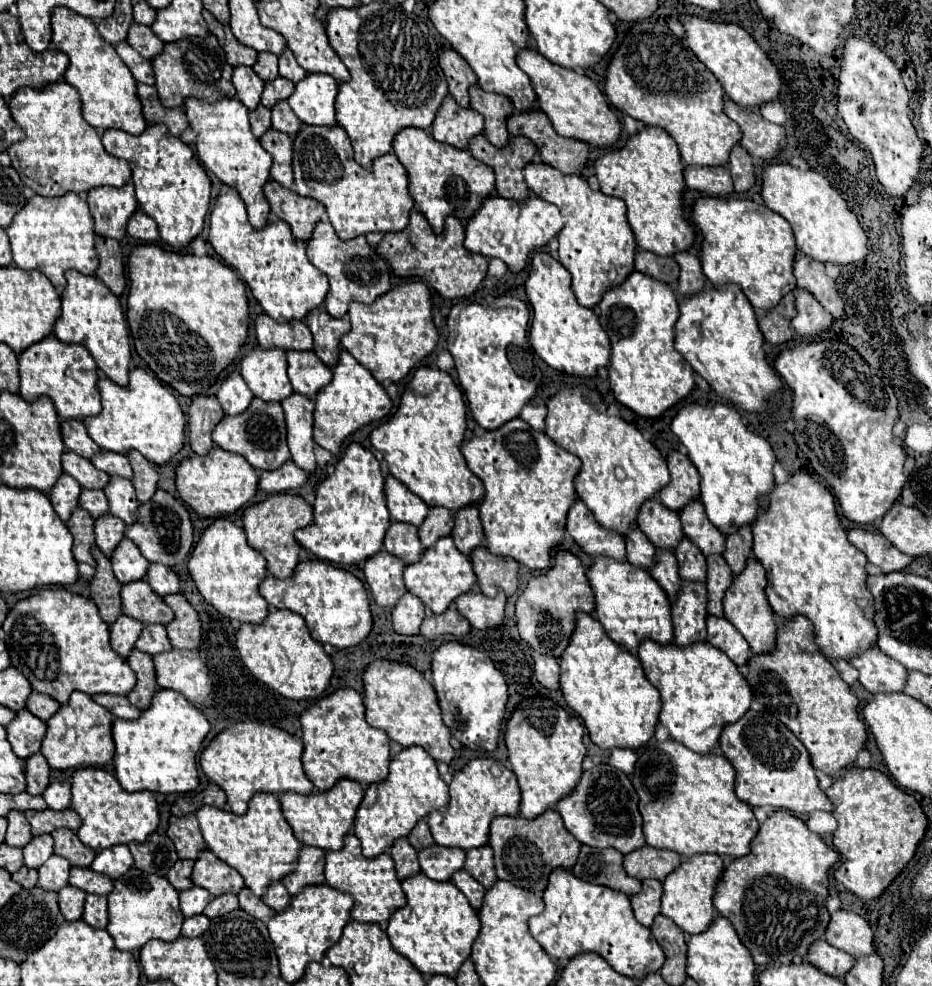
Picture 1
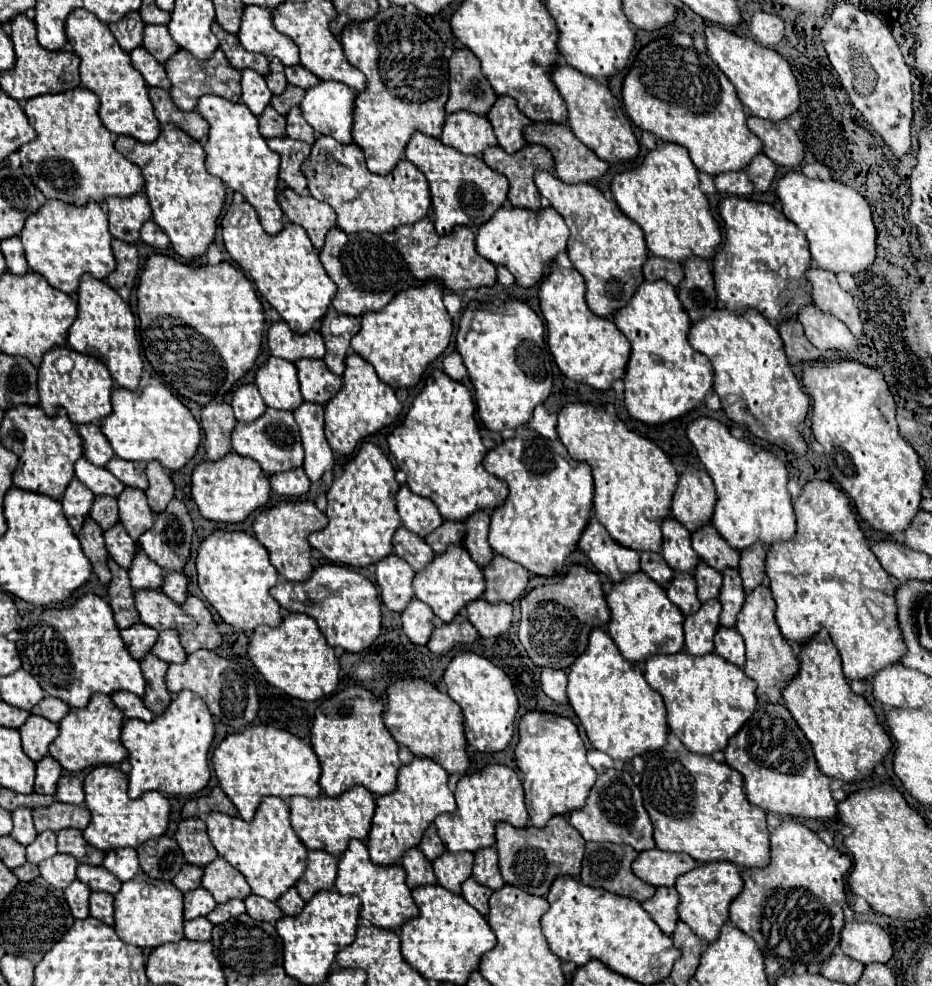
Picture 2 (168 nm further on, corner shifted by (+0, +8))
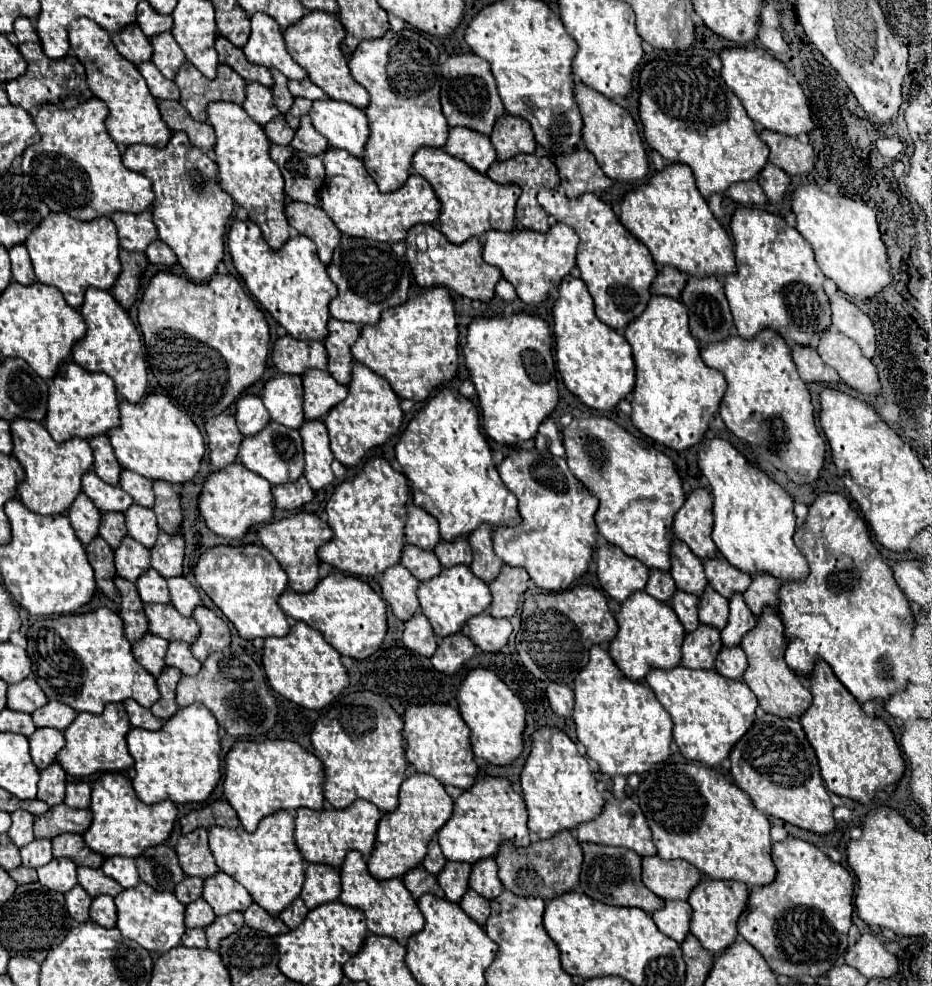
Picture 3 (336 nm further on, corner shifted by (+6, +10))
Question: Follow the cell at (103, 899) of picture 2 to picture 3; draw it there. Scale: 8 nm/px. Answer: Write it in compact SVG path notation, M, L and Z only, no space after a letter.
M101 895L95 897L91 903L91 911L89 911L91 919L103 927L115 927L117 921L117 911L115 911L115 903L113 897L109 895Z

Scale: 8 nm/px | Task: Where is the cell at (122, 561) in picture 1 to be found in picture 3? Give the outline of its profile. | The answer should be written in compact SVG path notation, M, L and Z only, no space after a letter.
M147 569L135 585L143 603L169 603L167 583L155 569Z

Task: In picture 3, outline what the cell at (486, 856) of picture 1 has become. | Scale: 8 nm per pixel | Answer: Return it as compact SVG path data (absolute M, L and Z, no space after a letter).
M493 857L481 859L471 865L469 887L487 899L495 899L503 891L503 885L497 877L497 863Z

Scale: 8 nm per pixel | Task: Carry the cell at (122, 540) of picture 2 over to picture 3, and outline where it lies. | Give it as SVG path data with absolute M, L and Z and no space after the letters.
M125 535L121 539L121 545L113 551L115 555L115 569L117 575L135 581L137 575L145 573L151 563L149 563L149 549L143 547L141 543L137 543L133 537Z

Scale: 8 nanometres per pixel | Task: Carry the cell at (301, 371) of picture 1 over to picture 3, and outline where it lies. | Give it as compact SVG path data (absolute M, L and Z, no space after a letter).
M309 369L303 373L303 391L305 391L305 417L323 419L333 405L337 405L345 395L347 387L337 383L327 371Z

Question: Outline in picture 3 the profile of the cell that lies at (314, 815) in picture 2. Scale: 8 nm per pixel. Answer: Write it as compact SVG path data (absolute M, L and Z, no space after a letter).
M357 799L353 805L345 809L297 809L295 817L295 843L309 863L325 863L331 867L339 867L349 849L357 849L363 857L369 857L373 851L373 839L377 831L377 821L381 811L365 801Z

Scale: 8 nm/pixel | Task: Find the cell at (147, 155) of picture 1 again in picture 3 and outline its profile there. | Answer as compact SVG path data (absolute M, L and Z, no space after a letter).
M173 131L165 147L159 149L151 145L129 145L121 157L127 169L149 177L153 183L155 199L153 199L151 211L153 211L153 223L159 231L159 239L173 249L173 253L177 255L177 261L193 281L209 279L215 273L217 263L223 259L223 237L225 237L229 215L233 211L233 199L215 181L217 167L211 155L191 145L185 131Z

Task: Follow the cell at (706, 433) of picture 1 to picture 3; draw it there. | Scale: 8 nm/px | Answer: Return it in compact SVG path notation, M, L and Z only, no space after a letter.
M705 439L699 445L699 469L713 493L713 541L731 565L745 573L771 573L777 579L803 579L807 563L793 543L793 499L765 471L751 465L725 439Z

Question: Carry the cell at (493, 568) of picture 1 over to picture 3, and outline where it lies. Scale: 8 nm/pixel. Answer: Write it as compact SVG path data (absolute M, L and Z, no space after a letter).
M503 565L497 579L493 579L489 583L489 591L493 597L493 601L487 609L489 615L511 617L517 611L517 607L523 599L523 593L529 589L527 581L529 581L529 575L525 569Z

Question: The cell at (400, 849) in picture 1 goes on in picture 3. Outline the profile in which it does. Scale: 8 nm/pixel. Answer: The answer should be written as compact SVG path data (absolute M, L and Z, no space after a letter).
M415 867L413 871L407 871L403 875L403 883L405 883L405 887L411 891L411 895L415 899L419 899L425 893L433 893L437 897L443 897L443 891L441 891L441 887L437 883L437 877L427 873L423 867Z

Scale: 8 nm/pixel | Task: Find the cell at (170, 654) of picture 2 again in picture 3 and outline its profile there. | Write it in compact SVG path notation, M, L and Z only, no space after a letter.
M169 641L165 663L177 667L185 675L195 675L199 671L199 661L191 655L189 645L185 645L181 641Z

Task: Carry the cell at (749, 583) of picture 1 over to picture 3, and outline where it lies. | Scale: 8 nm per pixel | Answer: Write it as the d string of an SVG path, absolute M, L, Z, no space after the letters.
M763 607L763 613L757 617L755 627L743 635L741 647L747 653L747 669L743 681L749 683L751 691L757 695L759 707L765 713L773 713L777 717L799 717L809 707L811 693L801 681L801 677L783 659L783 623L773 607Z

